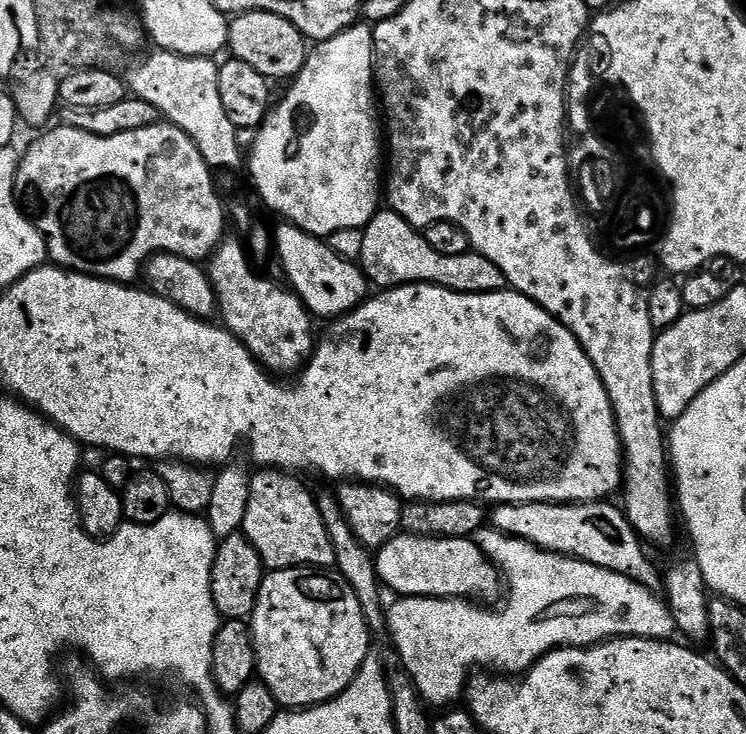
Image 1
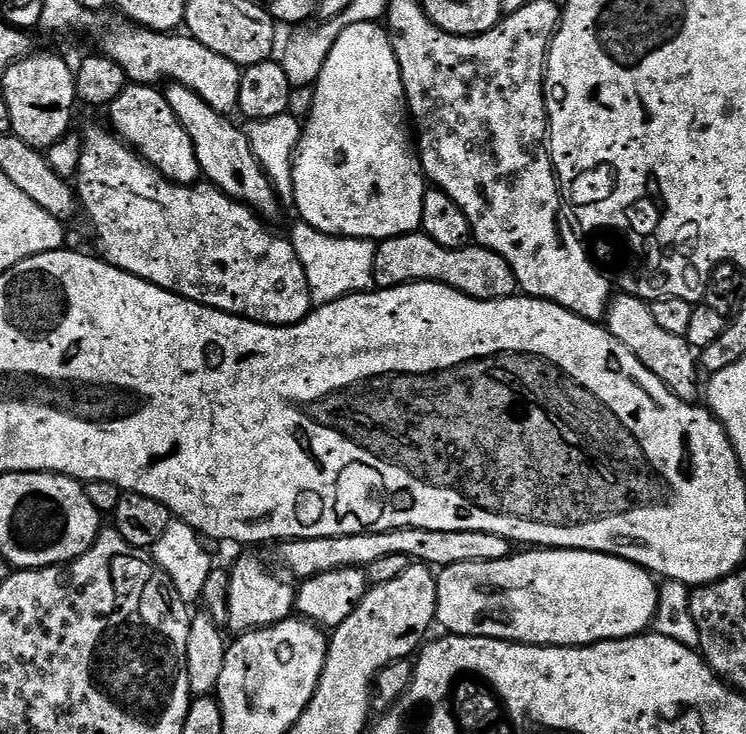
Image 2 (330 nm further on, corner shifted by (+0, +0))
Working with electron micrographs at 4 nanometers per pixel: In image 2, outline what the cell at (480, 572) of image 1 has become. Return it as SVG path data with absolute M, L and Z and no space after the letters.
M524 550L521 552L524 552L521 556L519 554L513 554L505 558L505 560L499 560L498 562L462 562L449 568L439 569L436 578L436 619L439 627L444 627L443 631L453 636L485 636L491 640L511 640L514 644L539 644L541 646L551 646L554 648L580 648L583 644L597 644L603 640L621 640L627 636L639 636L647 633L650 625L655 621L656 607L658 606L660 594L657 581L654 579L653 573L649 572L648 569L642 568L638 564L632 564L628 560L623 560L620 556L608 556L604 552L581 552L579 550Z

